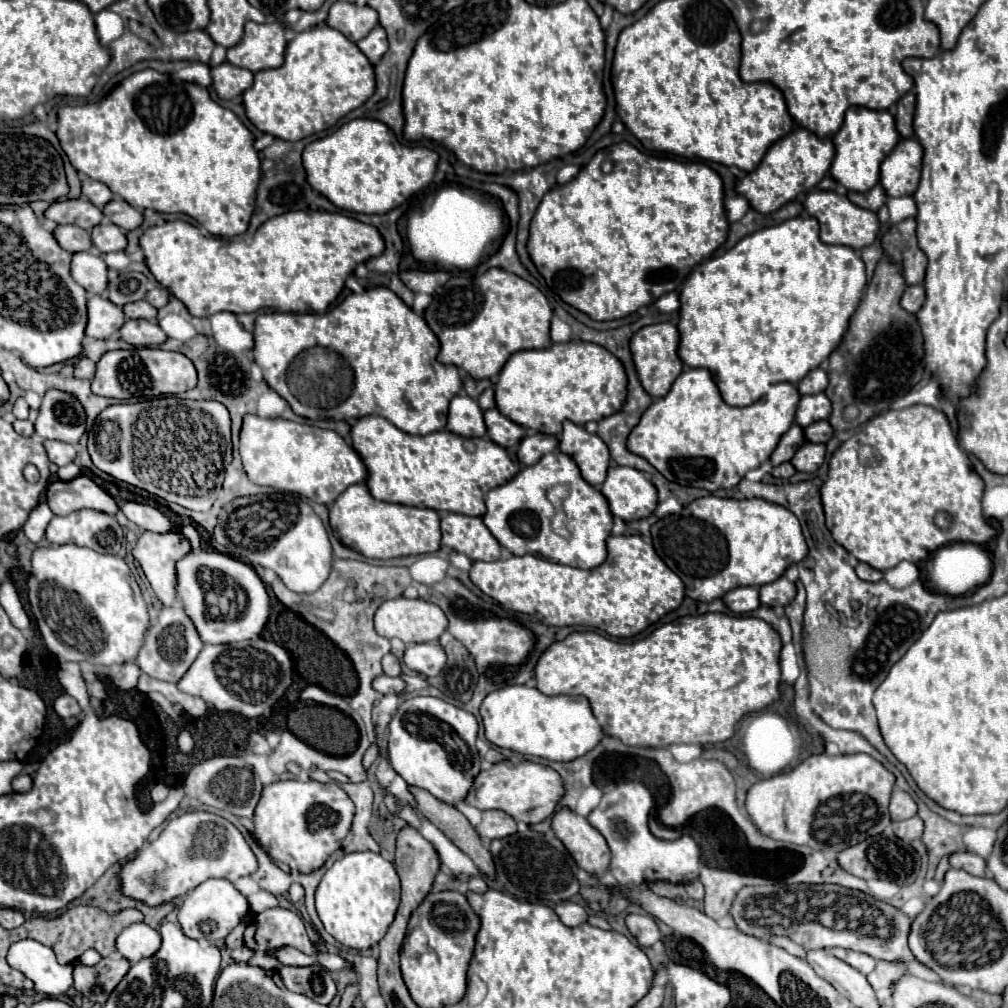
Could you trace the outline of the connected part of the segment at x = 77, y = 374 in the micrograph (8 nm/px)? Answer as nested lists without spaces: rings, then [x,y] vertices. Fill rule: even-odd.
[[[80,356],[74,364],[74,378],[92,378],[94,376],[94,362],[90,358]]]

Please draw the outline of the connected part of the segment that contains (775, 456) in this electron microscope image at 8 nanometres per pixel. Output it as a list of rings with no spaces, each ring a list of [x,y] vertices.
[[[792,424],[792,428],[780,438],[776,450],[774,450],[772,456],[770,456],[772,466],[780,466],[782,462],[788,462],[788,460],[794,456],[794,452],[796,452],[804,442],[806,442],[806,440],[802,438],[802,428],[800,428],[798,424]]]

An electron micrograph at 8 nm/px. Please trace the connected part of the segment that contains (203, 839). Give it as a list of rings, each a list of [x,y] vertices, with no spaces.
[[[196,810],[174,816],[156,840],[146,842],[132,860],[122,864],[118,880],[124,896],[146,906],[160,906],[188,894],[208,878],[236,882],[242,876],[254,874],[254,870],[258,870],[256,856],[238,828],[216,814]]]

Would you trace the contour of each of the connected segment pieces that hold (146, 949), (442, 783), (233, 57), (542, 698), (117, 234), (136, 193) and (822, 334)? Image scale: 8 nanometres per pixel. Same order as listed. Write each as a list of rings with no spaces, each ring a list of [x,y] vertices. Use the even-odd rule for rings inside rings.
[[[130,924],[116,940],[118,952],[128,958],[132,964],[136,964],[142,958],[150,958],[160,950],[162,936],[156,928],[148,924]]]
[[[416,696],[404,700],[390,720],[390,766],[410,786],[428,790],[434,798],[446,804],[456,804],[468,796],[472,782],[480,772],[476,734],[478,722],[464,708],[452,706],[432,696]]]
[[[246,22],[244,36],[236,46],[228,48],[226,62],[230,62],[232,66],[238,66],[238,68],[248,68],[250,72],[260,72],[266,68],[278,68],[284,62],[284,48],[286,48],[286,38],[284,38],[280,24]]]
[[[506,686],[488,694],[480,706],[480,716],[484,722],[484,736],[500,748],[514,750],[524,756],[538,756],[552,762],[570,762],[586,752],[590,752],[602,740],[602,728],[596,722],[590,704],[584,696],[546,696],[532,686]]]
[[[98,224],[92,228],[90,232],[92,244],[100,250],[100,252],[116,252],[116,250],[124,250],[126,248],[126,236],[122,234],[122,230],[114,224]]]
[[[146,68],[146,70],[140,70],[140,72],[134,72],[132,76],[124,78],[112,92],[108,98],[100,100],[100,102],[94,102],[94,104],[84,104],[84,106],[62,106],[58,110],[58,130],[56,130],[56,136],[60,140],[60,146],[62,150],[66,152],[70,164],[106,184],[116,196],[124,198],[130,206],[138,208],[138,210],[146,210],[146,208],[152,208],[156,212],[166,212],[166,214],[172,214],[172,212],[178,212],[178,214],[186,214],[190,218],[194,218],[198,224],[202,224],[206,228],[206,232],[210,232],[212,236],[218,236],[222,238],[234,238],[240,236],[246,232],[248,228],[248,220],[250,220],[250,214],[254,210],[254,190],[258,186],[258,178],[260,178],[260,158],[258,158],[258,152],[254,148],[254,138],[250,134],[250,130],[238,120],[238,116],[228,110],[228,108],[222,108],[220,104],[216,104],[208,90],[202,88],[202,86],[196,86],[196,84],[190,84],[190,82],[184,82],[184,80],[172,80],[172,76],[168,74],[160,74],[152,68]]]
[[[798,216],[798,218],[786,220],[786,222],[778,224],[778,226],[762,228],[762,230],[750,234],[750,236],[744,236],[724,256],[700,262],[692,270],[688,280],[684,282],[684,288],[680,292],[680,314],[678,314],[678,326],[676,326],[678,332],[680,332],[678,356],[690,368],[706,368],[706,370],[710,370],[710,374],[712,374],[712,378],[714,378],[714,382],[716,382],[716,386],[720,390],[720,396],[722,396],[722,400],[728,406],[748,406],[748,404],[756,402],[758,398],[762,398],[762,394],[766,394],[770,384],[776,384],[776,382],[792,382],[792,384],[796,384],[810,370],[818,368],[824,358],[830,356],[830,352],[842,340],[852,312],[858,308],[858,302],[862,298],[864,286],[866,286],[866,272],[864,272],[864,262],[860,260],[860,256],[856,256],[856,252],[850,246],[824,244],[820,240],[820,236],[818,236],[818,220],[816,218],[812,218],[812,216]]]

